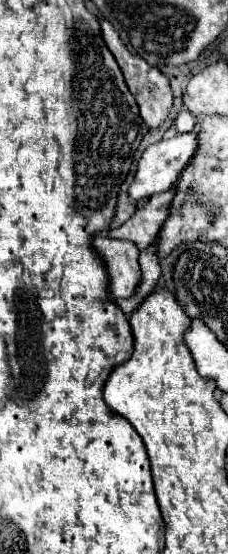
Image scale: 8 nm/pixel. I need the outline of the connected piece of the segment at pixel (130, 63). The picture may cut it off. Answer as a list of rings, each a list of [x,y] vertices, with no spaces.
[[[103,19],[101,21],[101,33],[103,33],[103,39],[105,39],[105,45],[109,47],[109,51],[113,53],[113,57],[117,59],[123,75],[125,75],[125,83],[131,91],[131,95],[135,97],[137,105],[139,105],[139,115],[143,119],[143,123],[147,125],[147,129],[155,131],[159,129],[167,117],[169,117],[169,111],[171,111],[171,105],[173,105],[173,93],[171,93],[171,87],[169,87],[169,79],[161,73],[159,67],[155,65],[149,65],[145,59],[141,59],[139,55],[133,55],[127,51],[125,43],[119,39],[119,33],[115,31],[115,27],[111,25],[111,21]]]

